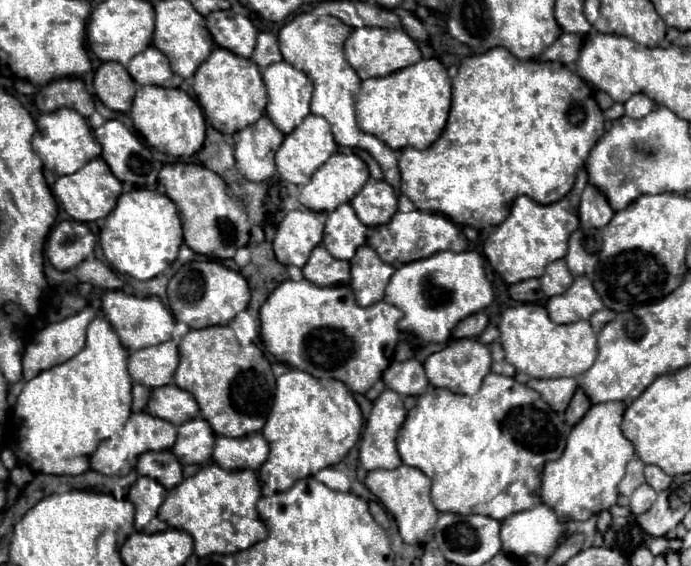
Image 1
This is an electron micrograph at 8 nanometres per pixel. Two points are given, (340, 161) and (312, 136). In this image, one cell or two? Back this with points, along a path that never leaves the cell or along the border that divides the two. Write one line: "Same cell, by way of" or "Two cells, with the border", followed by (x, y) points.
Two cells, with the border (297, 189), (307, 184), (313, 172), (316, 172), (317, 168), (321, 167), (321, 164), (324, 164), (339, 150)

